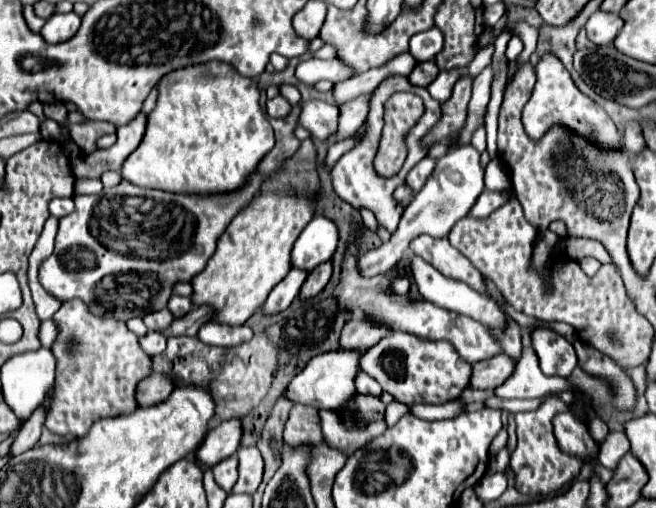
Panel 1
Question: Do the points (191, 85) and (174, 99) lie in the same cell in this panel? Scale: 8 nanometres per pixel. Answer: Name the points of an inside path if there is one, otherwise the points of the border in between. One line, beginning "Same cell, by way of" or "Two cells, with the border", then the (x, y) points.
Same cell, by way of (183, 94)

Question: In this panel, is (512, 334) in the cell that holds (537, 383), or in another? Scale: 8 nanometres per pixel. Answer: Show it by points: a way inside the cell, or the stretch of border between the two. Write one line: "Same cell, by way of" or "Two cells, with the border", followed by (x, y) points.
Two cells, with the border (515, 364), (518, 364), (520, 362), (522, 356), (523, 330), (525, 329)

